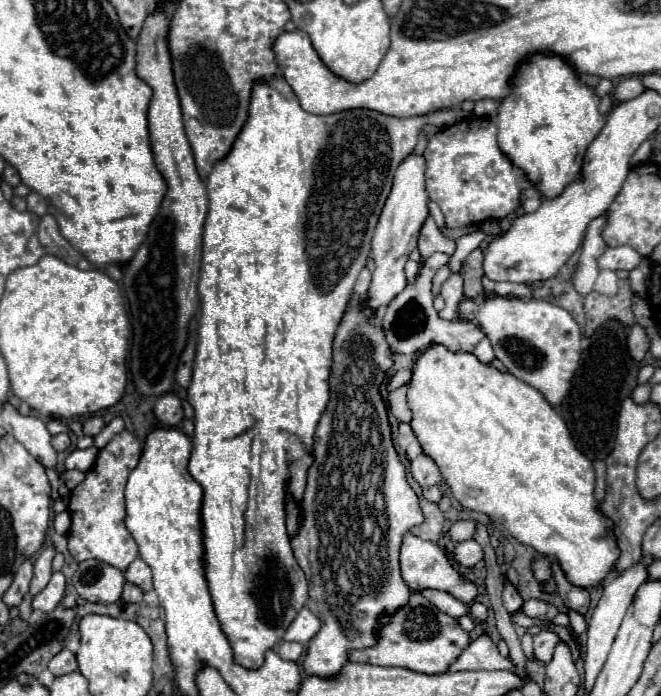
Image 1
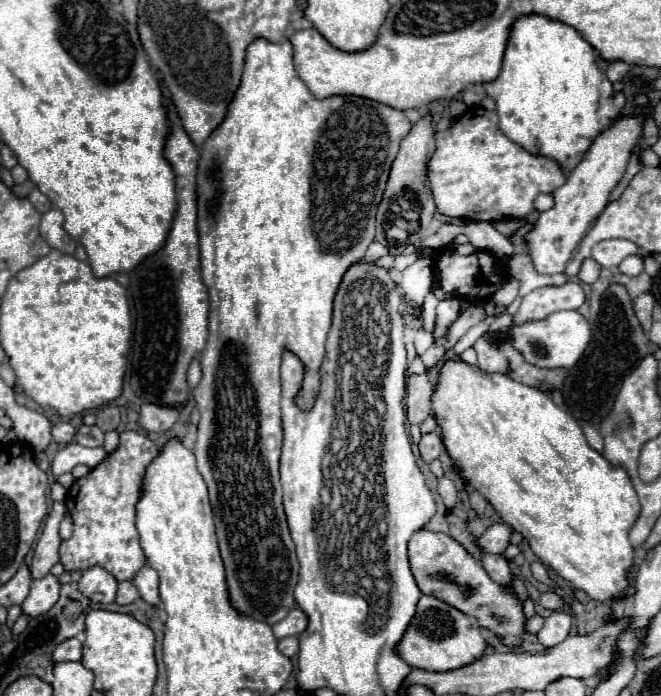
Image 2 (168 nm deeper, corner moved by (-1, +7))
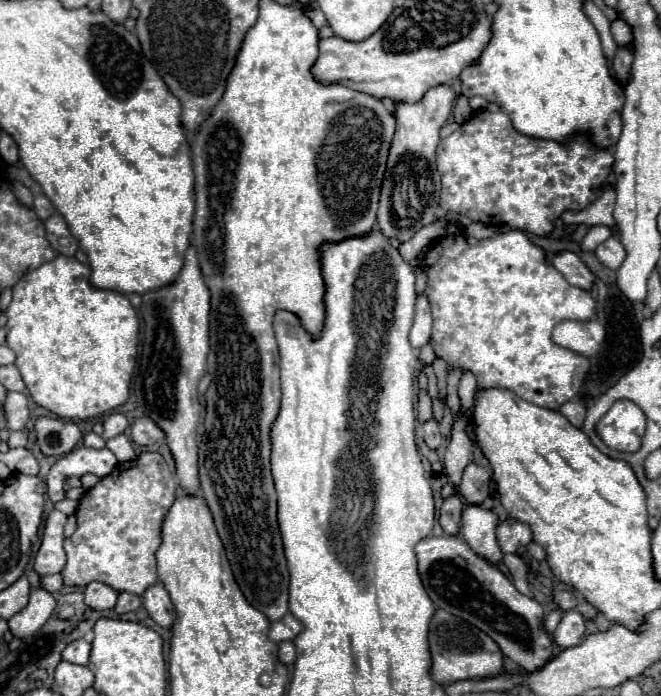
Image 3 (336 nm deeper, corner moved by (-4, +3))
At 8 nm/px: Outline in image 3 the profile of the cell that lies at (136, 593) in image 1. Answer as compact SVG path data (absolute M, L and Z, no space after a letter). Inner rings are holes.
M120 593L114 611L116 611L118 615L128 613L128 611L136 611L136 609L140 607L140 603L142 603L142 599L140 599L138 595L132 595L132 593Z

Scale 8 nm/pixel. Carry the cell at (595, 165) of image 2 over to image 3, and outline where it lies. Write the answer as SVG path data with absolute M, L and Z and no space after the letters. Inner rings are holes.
M560 251L554 259L552 265L566 277L566 281L578 289L590 291L594 285L594 273L578 259L576 253L572 251Z

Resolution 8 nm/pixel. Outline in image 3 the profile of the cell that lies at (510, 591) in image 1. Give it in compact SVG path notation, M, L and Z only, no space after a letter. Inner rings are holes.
M468 505L462 511L460 533L464 541L476 555L488 559L490 563L502 561L502 551L496 539L496 527L498 527L498 515L490 509L484 509L480 505Z

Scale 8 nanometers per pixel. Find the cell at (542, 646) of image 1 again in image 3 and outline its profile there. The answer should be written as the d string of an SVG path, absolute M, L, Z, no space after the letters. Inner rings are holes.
M576 609L566 611L560 625L554 631L554 643L562 645L562 647L574 647L580 643L584 629L586 629L584 617Z

